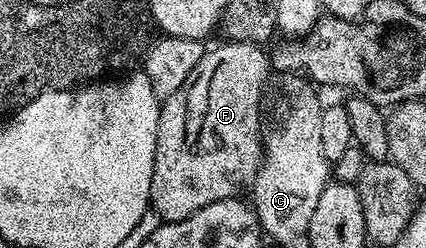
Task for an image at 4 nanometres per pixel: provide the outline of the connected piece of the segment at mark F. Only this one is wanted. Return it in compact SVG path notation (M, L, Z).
M227 40L226 45L218 45L215 49L207 48L203 52L200 63L192 67L192 75L176 91L176 95L165 98L160 109L158 130L156 131L156 159L152 167L152 187L150 188L150 209L157 213L163 222L183 221L191 217L196 211L208 207L217 201L223 201L229 197L238 197L241 189L249 190L254 181L258 178L258 170L262 167L264 156L264 113L262 117L262 92L266 89L266 80L270 77L270 61L261 44L253 41L231 41Z

